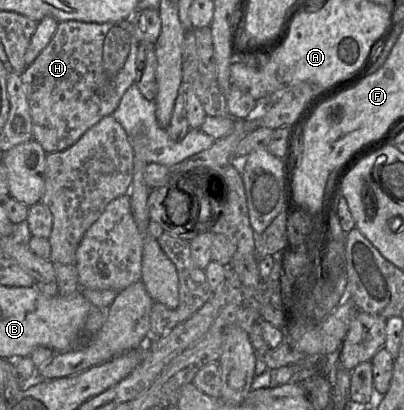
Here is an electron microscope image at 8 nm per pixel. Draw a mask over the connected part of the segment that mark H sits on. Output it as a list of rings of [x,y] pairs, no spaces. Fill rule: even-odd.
[[[130,20],[92,23],[62,21],[49,44],[20,74],[32,119],[33,140],[48,153],[60,152],[76,143],[79,138],[101,119],[111,116],[126,90],[136,83],[136,59],[140,42]]]

